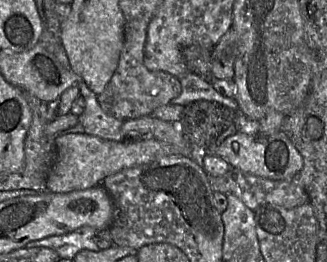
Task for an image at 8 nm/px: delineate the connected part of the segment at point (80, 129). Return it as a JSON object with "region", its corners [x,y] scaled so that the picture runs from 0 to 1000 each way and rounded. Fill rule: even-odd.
{"region":[[[248,305],[235,321],[245,366],[260,382],[260,420],[239,447],[239,469],[190,511],[266,511],[333,538],[379,538],[370,500],[376,462],[324,435],[303,401],[300,363]]]}

